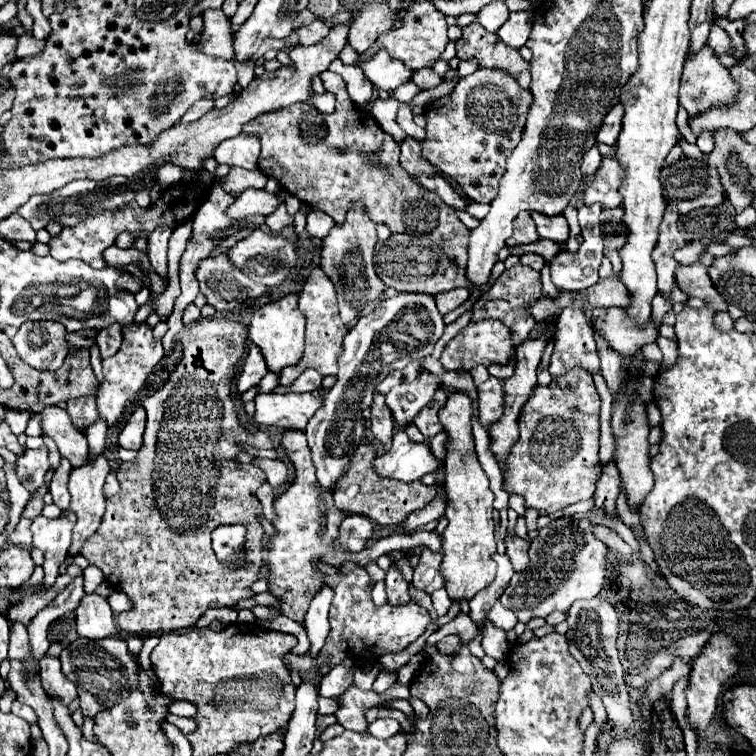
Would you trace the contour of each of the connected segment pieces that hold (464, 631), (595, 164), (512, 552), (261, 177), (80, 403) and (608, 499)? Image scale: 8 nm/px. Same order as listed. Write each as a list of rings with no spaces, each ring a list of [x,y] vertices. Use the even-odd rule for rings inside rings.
[[[459,613],[453,620],[441,626],[439,630],[429,636],[426,641],[425,648],[436,645],[444,637],[452,634],[459,635],[461,640],[468,644],[475,638],[477,627],[468,615]]]
[[[592,147],[590,151],[586,151],[584,153],[584,159],[582,159],[582,175],[584,177],[594,175],[596,169],[600,167],[600,161],[602,161],[602,157],[600,157],[600,153],[598,153],[596,147]]]
[[[506,535],[506,555],[510,557],[514,571],[524,571],[530,565],[528,549],[530,549],[530,543],[526,539]]]
[[[232,167],[230,173],[224,179],[214,177],[214,181],[220,181],[222,187],[226,189],[226,193],[238,197],[242,191],[246,191],[250,187],[252,189],[264,189],[268,177],[264,173],[260,173],[260,169],[248,171],[248,169],[242,169],[242,167]]]
[[[80,397],[80,399],[68,401],[66,413],[72,417],[72,425],[76,425],[76,429],[86,431],[92,423],[98,421],[96,397]]]
[[[610,461],[608,467],[604,467],[604,473],[596,485],[596,493],[594,493],[594,509],[606,509],[610,513],[616,513],[616,497],[620,493],[620,475],[618,469],[614,465],[614,461]]]

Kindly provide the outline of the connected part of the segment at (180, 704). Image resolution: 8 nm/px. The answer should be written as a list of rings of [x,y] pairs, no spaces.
[[[175,701],[169,707],[169,712],[176,714],[181,717],[192,718],[196,715],[196,707],[195,705],[187,702],[187,701]]]

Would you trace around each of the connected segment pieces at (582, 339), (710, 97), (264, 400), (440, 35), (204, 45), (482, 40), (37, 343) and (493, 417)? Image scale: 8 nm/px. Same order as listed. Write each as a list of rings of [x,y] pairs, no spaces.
[[[574,299],[556,319],[556,345],[548,369],[552,379],[564,377],[572,367],[580,367],[590,375],[600,373],[594,331],[580,305],[582,301]]]
[[[704,45],[700,53],[686,59],[682,81],[680,81],[680,105],[688,111],[688,119],[698,117],[698,113],[704,113],[710,107],[732,105],[736,101],[738,91],[740,85],[732,79],[730,71],[718,61],[718,57],[714,57],[714,51],[708,45]]]
[[[262,393],[254,399],[256,423],[280,429],[306,429],[308,419],[324,403],[312,393]]]
[[[432,1],[414,3],[410,7],[410,11],[402,13],[402,21],[404,21],[402,29],[388,31],[378,37],[378,41],[364,53],[364,61],[368,61],[368,57],[380,49],[386,49],[392,57],[404,61],[410,69],[422,69],[426,63],[440,57],[440,53],[444,51],[444,47],[448,43],[448,35],[446,35],[448,25],[446,25],[446,17],[432,5]]]
[[[206,9],[202,13],[204,19],[204,33],[200,35],[200,51],[210,57],[220,59],[234,59],[234,33],[230,19],[222,13],[222,9]]]
[[[472,23],[462,29],[462,37],[456,41],[456,57],[476,59],[478,67],[502,69],[528,89],[530,63],[520,57],[518,49],[504,45],[498,35],[488,33],[480,23]]]
[[[28,321],[12,339],[24,363],[38,371],[54,371],[66,359],[64,325],[56,321]]]
[[[490,377],[486,383],[478,387],[478,397],[480,397],[480,421],[488,429],[504,413],[502,381]]]

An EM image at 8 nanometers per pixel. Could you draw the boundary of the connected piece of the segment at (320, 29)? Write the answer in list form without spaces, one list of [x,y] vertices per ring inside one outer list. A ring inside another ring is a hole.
[[[314,21],[312,25],[306,25],[306,27],[302,27],[302,29],[298,29],[298,43],[300,45],[314,45],[314,43],[320,43],[322,41],[322,37],[326,37],[328,35],[328,31],[330,31],[330,27],[326,25],[326,23],[322,23],[322,21]]]

